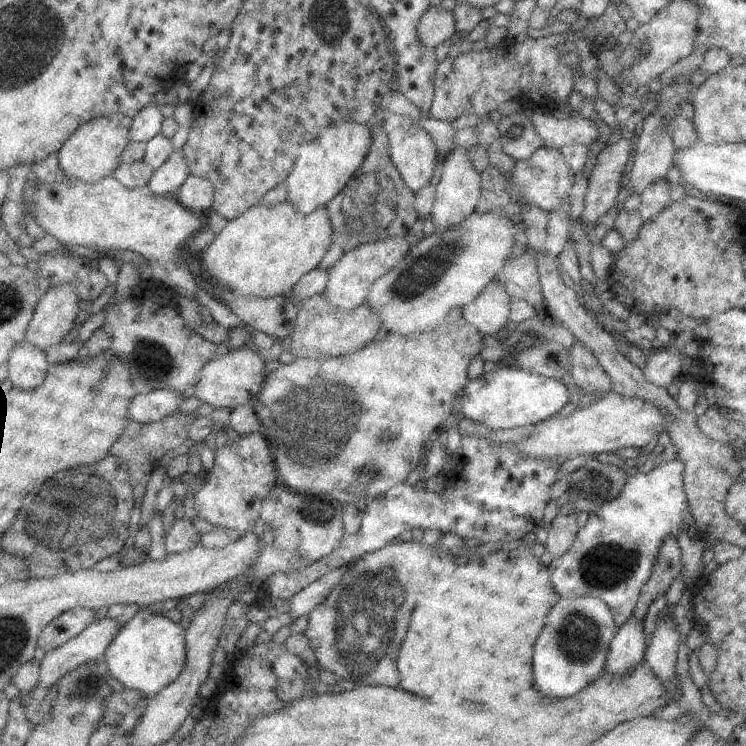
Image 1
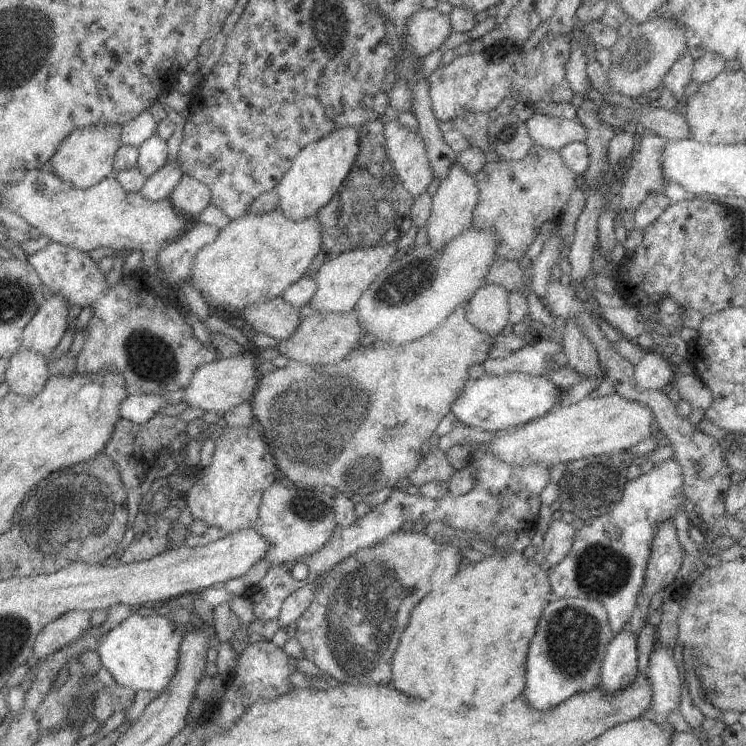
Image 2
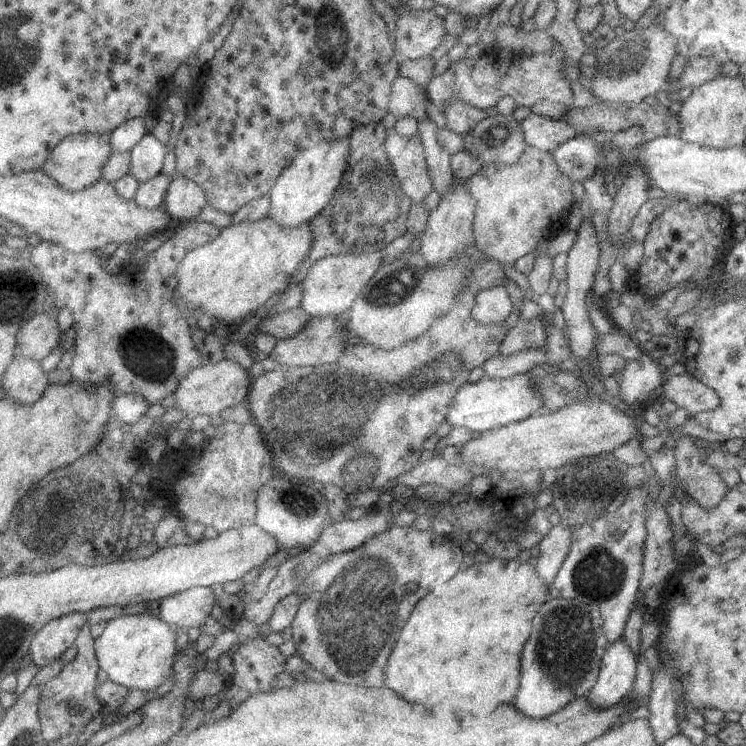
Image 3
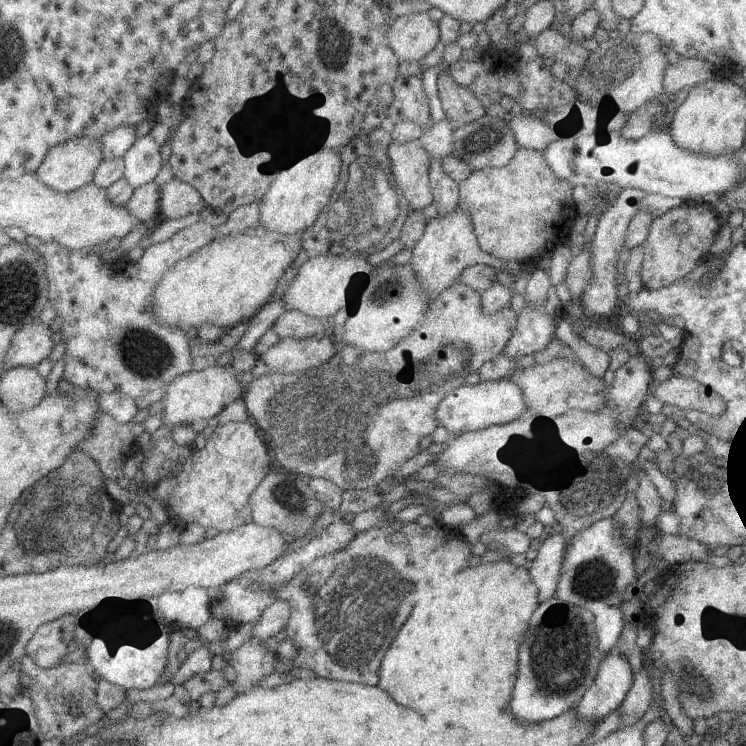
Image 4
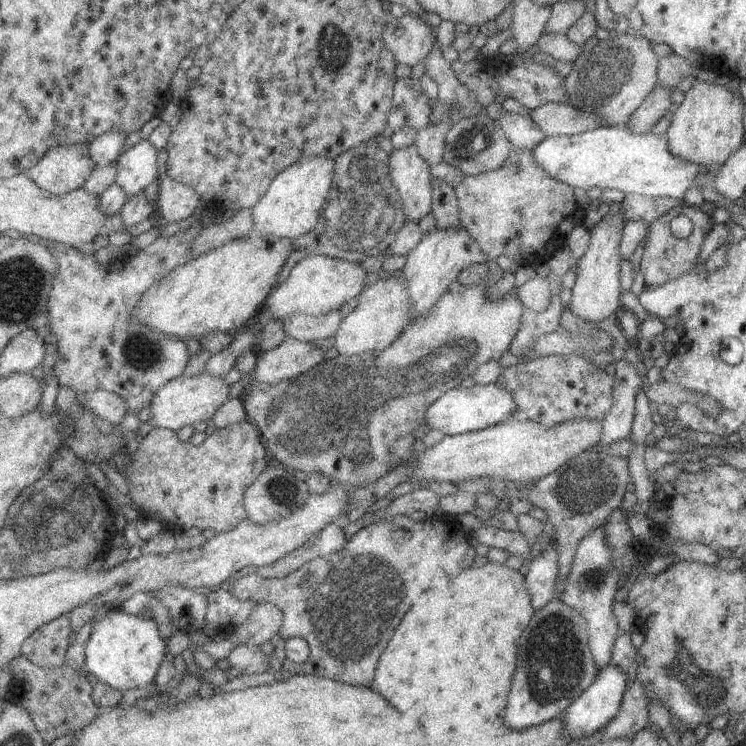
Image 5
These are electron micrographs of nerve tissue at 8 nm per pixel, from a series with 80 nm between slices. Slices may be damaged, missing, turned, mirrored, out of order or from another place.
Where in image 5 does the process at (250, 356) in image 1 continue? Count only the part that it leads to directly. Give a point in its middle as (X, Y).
(186, 401)

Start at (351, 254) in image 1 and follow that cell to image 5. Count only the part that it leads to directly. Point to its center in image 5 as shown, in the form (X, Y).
(321, 285)

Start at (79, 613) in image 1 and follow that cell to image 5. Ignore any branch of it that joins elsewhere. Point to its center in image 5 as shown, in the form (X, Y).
(47, 648)

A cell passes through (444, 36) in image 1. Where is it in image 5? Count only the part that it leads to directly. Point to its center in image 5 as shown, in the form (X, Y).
(411, 39)

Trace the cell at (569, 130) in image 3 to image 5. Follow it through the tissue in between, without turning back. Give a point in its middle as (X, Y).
(523, 134)

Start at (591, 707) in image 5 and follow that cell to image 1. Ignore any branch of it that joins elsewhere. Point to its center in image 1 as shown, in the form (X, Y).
(628, 647)

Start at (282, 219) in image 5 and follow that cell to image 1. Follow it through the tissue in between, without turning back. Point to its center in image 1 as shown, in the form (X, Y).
(323, 168)

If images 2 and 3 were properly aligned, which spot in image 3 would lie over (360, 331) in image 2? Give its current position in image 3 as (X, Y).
(360, 331)

